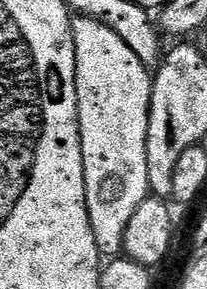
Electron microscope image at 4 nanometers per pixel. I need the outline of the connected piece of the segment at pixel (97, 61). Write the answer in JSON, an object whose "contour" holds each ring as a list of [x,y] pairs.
{"contour":[[[76,17],[71,23],[71,35],[75,41],[75,87],[90,227],[100,255],[115,256],[123,249],[124,230],[129,218],[149,196],[146,132],[149,131],[153,74],[149,67],[137,60],[137,52],[133,52],[113,28],[105,28],[105,24],[97,20]]]}

